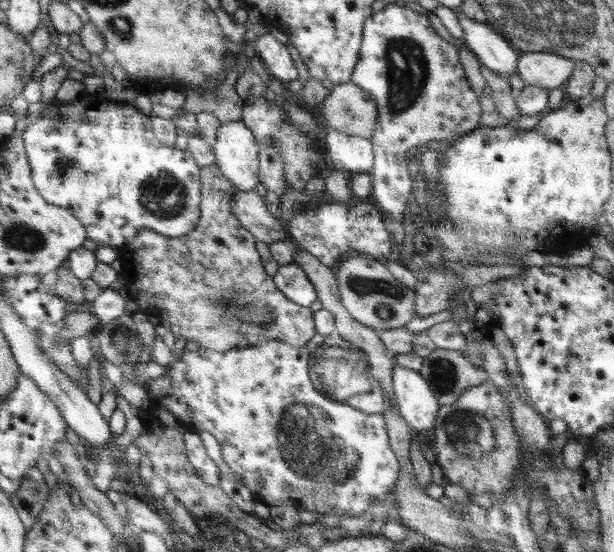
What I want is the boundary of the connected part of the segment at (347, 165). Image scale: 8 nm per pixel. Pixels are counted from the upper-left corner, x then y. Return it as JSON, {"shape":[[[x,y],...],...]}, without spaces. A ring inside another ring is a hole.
{"shape":[[[330,128],[326,129],[325,148],[336,169],[341,168],[351,174],[365,173],[372,169],[374,154],[367,138]]]}

